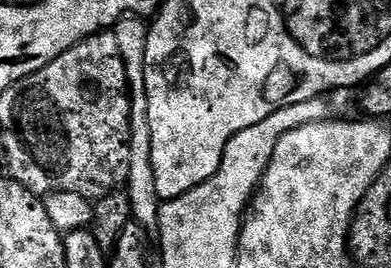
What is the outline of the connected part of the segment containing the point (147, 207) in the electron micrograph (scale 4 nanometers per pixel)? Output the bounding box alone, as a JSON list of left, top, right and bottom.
[114,18,162,230]

